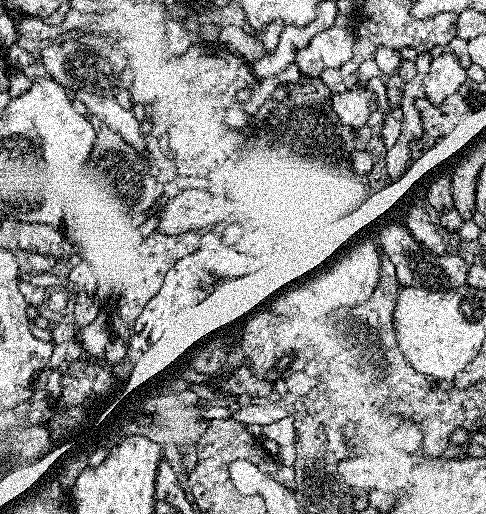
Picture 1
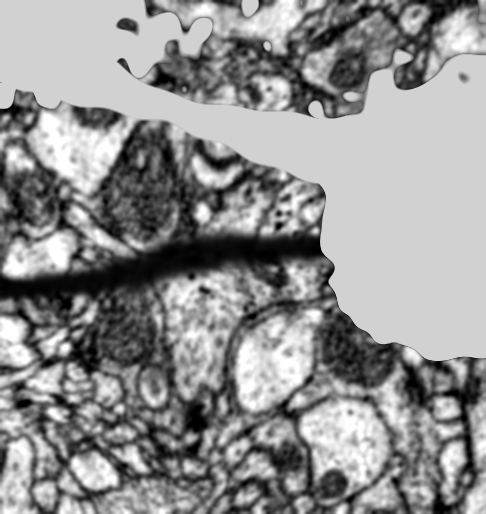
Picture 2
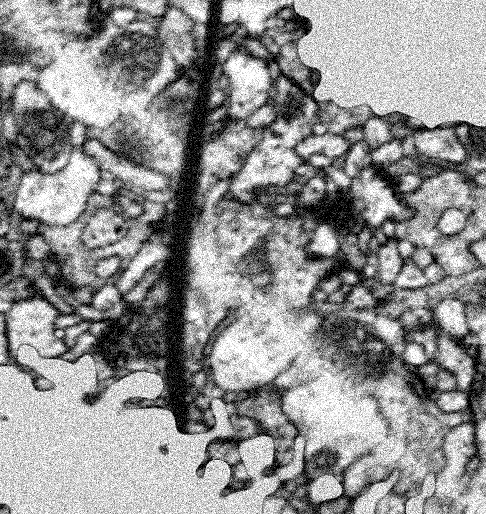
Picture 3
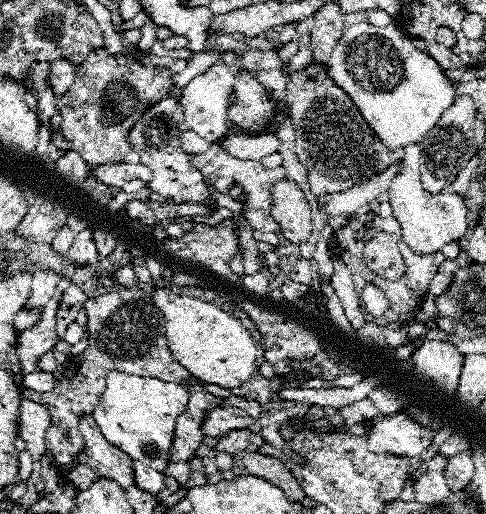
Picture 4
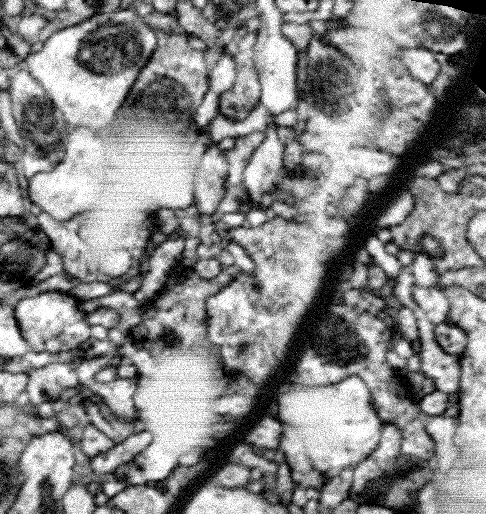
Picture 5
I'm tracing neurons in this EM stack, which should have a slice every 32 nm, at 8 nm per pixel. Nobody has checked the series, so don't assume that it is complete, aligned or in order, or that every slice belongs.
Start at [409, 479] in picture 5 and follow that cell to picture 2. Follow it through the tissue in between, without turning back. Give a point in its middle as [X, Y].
[384, 496]

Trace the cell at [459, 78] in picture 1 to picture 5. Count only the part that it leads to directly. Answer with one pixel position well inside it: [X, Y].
[152, 465]

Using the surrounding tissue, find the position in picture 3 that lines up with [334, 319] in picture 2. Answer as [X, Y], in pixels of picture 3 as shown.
[327, 326]

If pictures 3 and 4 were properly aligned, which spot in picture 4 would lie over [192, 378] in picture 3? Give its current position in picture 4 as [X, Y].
[274, 367]

